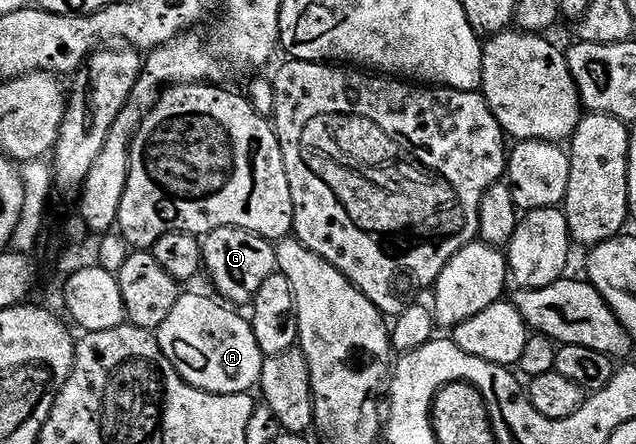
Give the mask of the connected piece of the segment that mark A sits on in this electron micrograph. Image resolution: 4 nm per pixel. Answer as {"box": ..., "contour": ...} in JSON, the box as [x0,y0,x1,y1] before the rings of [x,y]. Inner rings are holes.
{"box":[155,293,266,394],"contour":[[[182,293],[161,329],[156,331],[155,337],[167,360],[171,360],[177,374],[187,384],[212,394],[244,394],[260,383],[266,355],[261,353],[255,340],[252,321],[246,315],[244,318],[243,315],[236,314],[233,311],[236,309],[230,308],[224,301],[213,298],[208,298],[205,294]]]}

